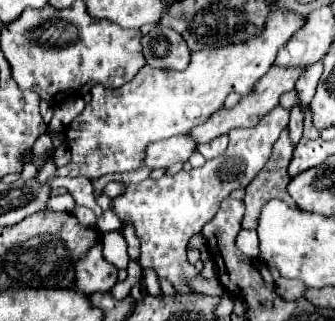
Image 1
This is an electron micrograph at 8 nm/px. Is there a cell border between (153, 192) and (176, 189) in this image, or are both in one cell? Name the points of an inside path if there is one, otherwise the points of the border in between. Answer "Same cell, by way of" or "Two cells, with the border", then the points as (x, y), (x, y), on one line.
Same cell, by way of (152, 198)

